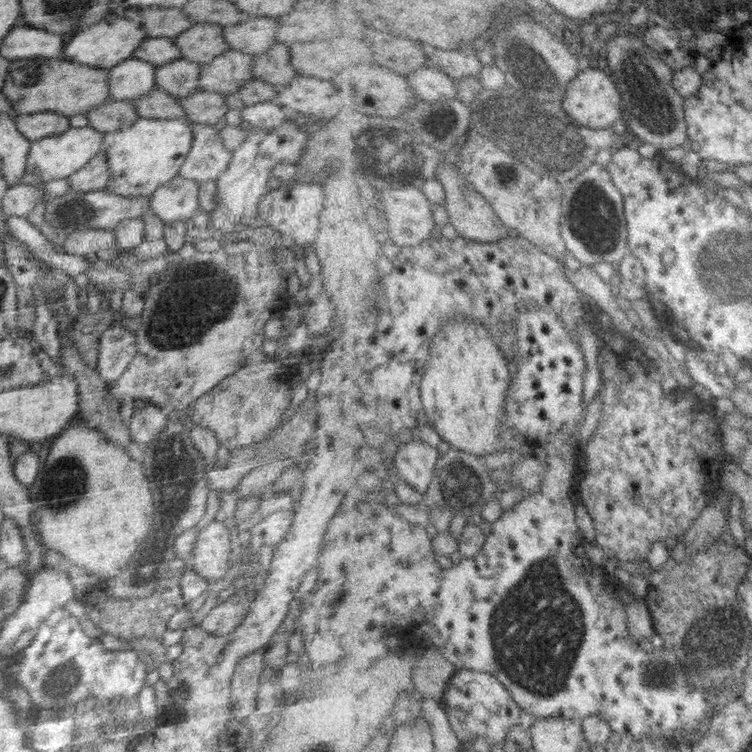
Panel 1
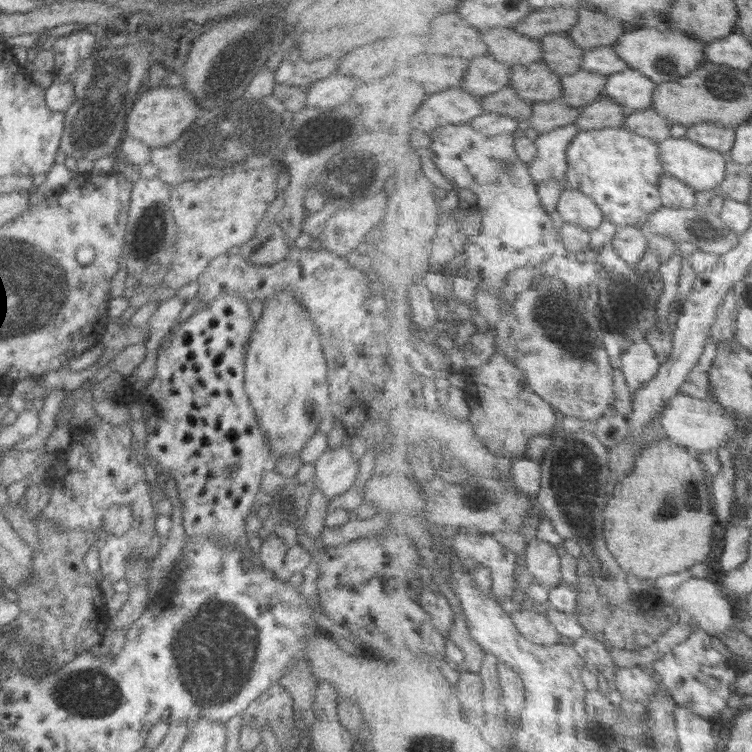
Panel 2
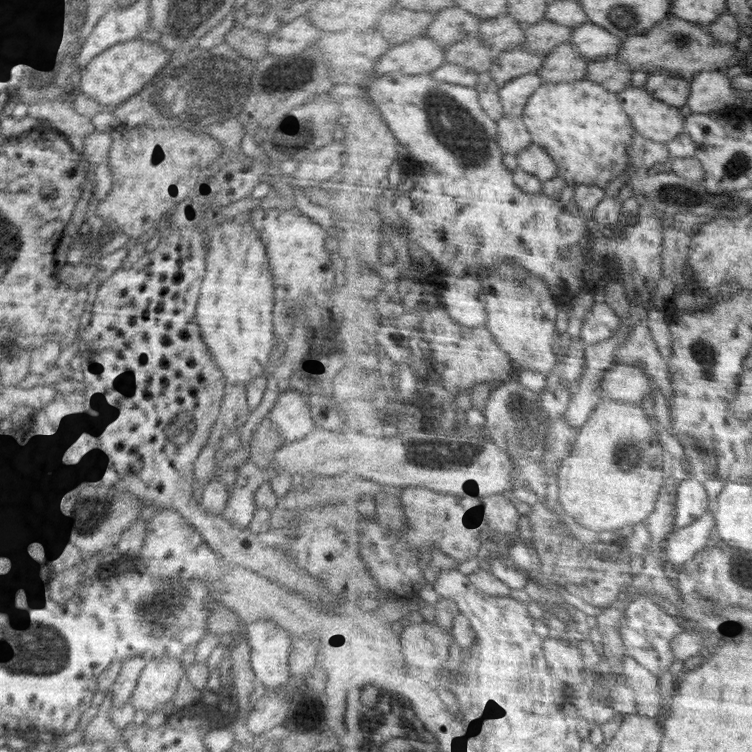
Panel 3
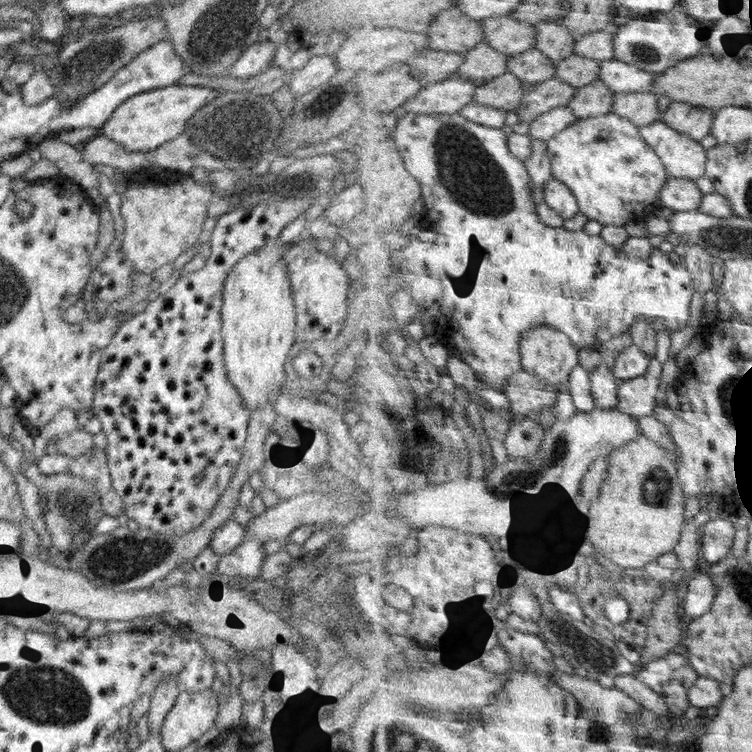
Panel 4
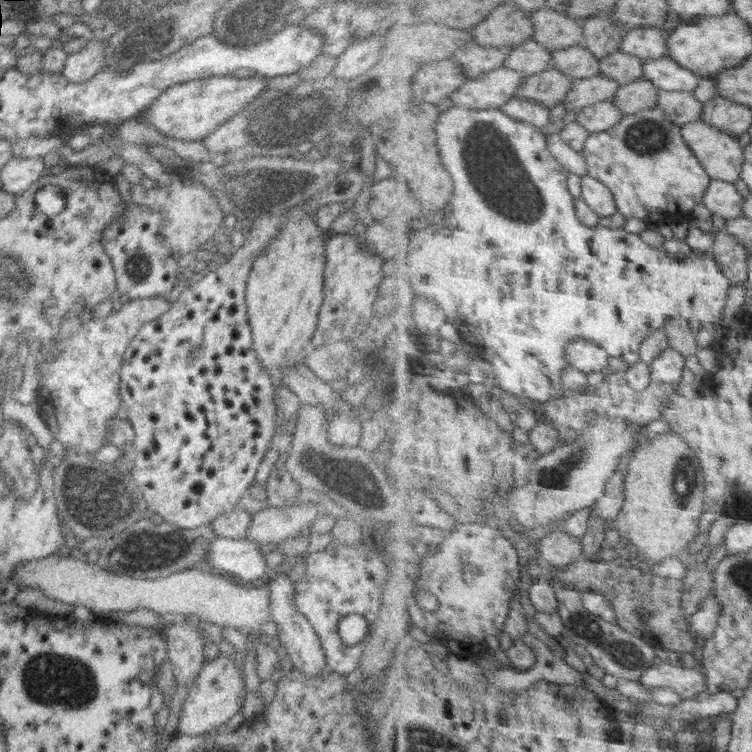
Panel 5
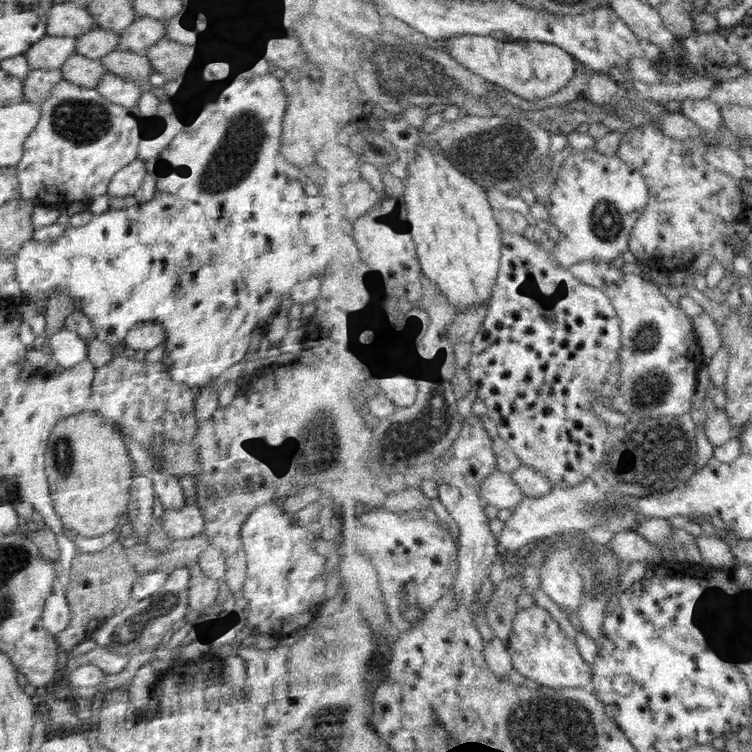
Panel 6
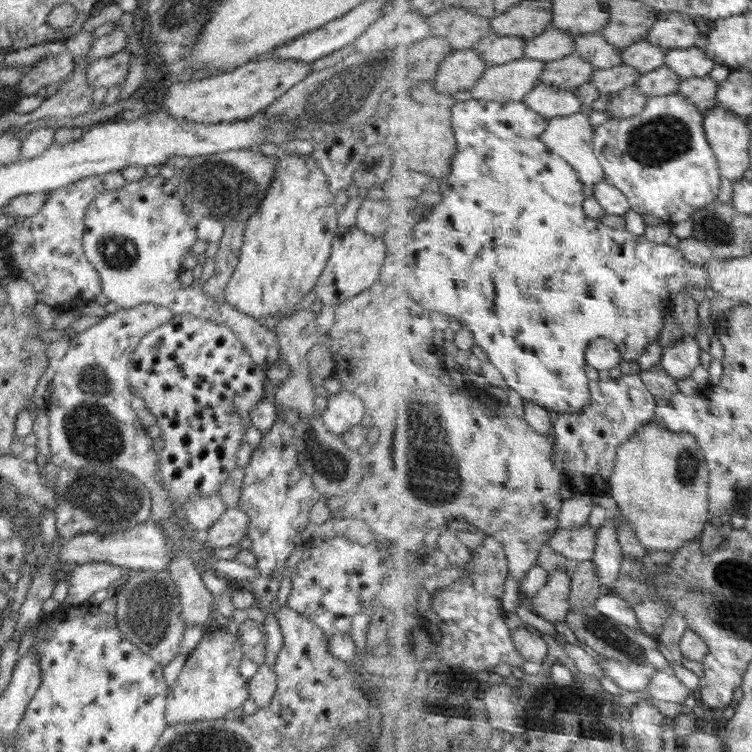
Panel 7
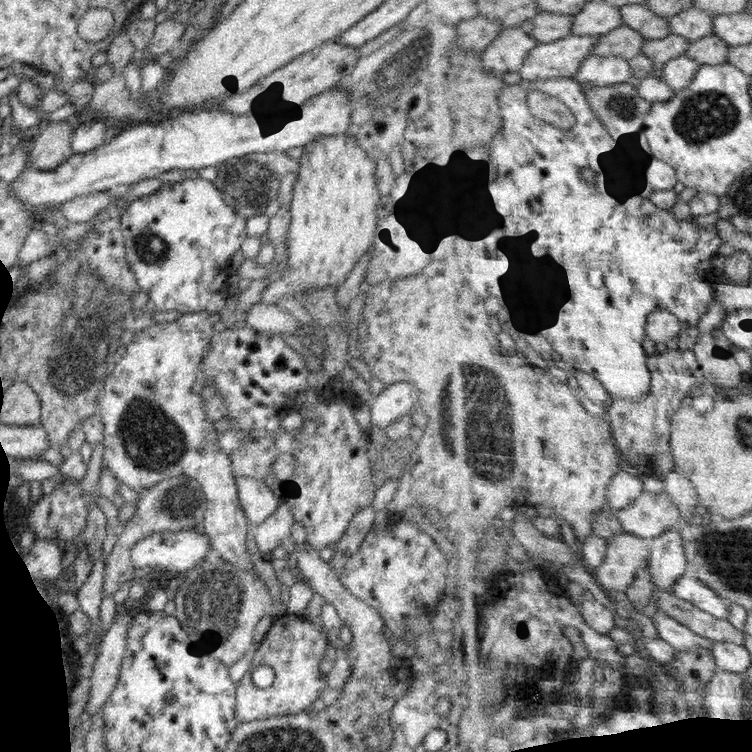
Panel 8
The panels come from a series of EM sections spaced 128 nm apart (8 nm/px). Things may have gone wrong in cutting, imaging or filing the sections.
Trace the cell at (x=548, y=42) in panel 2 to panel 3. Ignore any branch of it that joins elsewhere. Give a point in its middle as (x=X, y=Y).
(x=527, y=5)

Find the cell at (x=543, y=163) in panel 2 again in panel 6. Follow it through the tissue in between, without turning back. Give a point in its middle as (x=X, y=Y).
(x=110, y=88)

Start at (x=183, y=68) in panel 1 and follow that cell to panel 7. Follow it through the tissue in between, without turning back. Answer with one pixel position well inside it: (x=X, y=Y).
(x=645, y=56)

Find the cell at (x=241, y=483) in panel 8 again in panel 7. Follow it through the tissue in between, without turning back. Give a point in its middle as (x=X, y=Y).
(x=201, y=514)

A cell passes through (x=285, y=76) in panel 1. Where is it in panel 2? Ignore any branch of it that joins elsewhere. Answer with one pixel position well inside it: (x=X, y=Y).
(x=486, y=76)

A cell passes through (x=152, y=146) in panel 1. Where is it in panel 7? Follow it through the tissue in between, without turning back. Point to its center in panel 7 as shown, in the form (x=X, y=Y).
(x=662, y=159)

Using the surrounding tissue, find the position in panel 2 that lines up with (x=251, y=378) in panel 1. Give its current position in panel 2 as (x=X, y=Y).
(x=499, y=394)

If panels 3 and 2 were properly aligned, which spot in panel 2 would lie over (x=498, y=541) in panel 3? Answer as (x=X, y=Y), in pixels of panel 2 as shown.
(x=547, y=584)

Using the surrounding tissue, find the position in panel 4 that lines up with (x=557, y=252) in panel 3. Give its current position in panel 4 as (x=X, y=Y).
(x=577, y=293)

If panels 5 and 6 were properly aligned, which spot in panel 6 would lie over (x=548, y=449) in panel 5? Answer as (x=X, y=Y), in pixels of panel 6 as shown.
(x=197, y=426)

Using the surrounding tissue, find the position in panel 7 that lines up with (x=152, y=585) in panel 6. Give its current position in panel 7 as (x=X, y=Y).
(x=600, y=605)

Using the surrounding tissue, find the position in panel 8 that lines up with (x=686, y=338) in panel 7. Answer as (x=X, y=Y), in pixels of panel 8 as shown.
(x=737, y=309)

